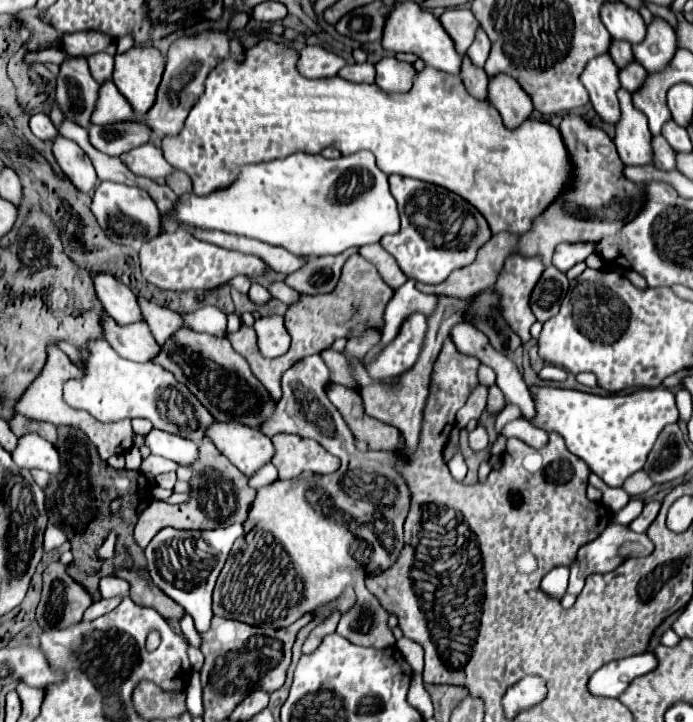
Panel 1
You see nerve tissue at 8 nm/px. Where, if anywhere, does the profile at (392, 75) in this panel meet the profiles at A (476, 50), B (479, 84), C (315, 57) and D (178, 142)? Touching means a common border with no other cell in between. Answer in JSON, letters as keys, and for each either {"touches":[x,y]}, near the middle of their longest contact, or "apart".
{"A":"apart","B":"apart","C":"apart","D":{"touches":[395,91]}}

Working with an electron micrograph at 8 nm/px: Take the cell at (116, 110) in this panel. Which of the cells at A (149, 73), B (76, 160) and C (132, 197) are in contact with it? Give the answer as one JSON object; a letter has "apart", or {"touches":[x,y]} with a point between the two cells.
{"A":{"touches":[124,97]},"B":"apart","C":"apart"}

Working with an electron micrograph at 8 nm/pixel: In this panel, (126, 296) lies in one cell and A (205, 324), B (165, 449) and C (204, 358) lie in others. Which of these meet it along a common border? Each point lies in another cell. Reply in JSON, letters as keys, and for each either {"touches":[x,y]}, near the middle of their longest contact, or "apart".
{"A":"apart","B":"apart","C":"apart"}

